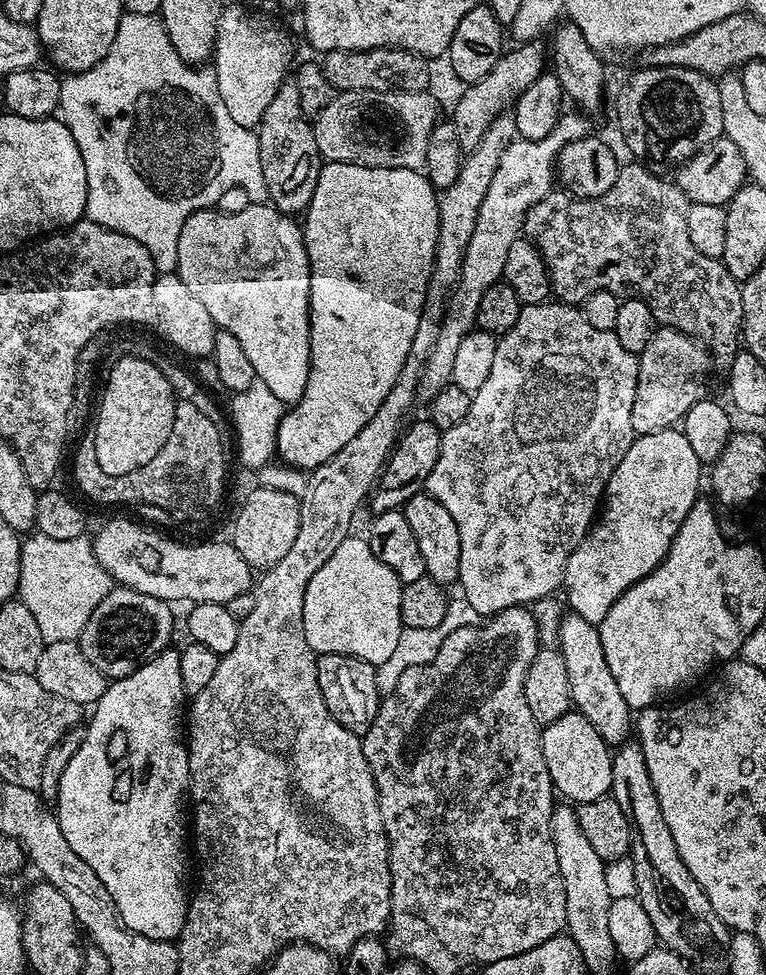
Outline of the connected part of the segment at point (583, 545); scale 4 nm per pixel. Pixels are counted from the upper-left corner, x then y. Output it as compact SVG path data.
M679 427L633 439L604 487L598 519L566 562L562 593L575 615L599 626L610 606L664 561L686 514L701 495L700 471L700 460Z

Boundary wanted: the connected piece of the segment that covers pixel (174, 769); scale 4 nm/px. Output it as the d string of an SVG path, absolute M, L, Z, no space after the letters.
M169 646L163 652L159 652L153 660L146 662L134 674L121 680L111 681L91 712L92 721L87 721L86 738L82 746L78 746L78 754L70 758L70 766L66 766L62 774L62 782L58 786L58 794L54 801L56 821L60 823L66 842L70 842L70 850L74 850L74 854L78 854L78 858L82 858L82 862L86 862L86 866L90 866L90 870L98 874L102 886L110 890L110 898L114 898L114 906L120 915L120 923L129 932L145 936L150 940L175 941L186 922L190 899L189 889L184 889L184 859L190 856L190 785L188 783L188 746L185 733L182 731L182 725L186 720L186 697L182 686L179 651Z

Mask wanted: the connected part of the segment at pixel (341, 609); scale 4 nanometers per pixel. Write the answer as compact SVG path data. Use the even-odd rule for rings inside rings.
M350 534L326 558L323 566L318 566L318 574L310 578L310 586L306 586L306 598L302 610L302 622L306 630L306 642L317 654L333 652L346 654L354 658L362 658L371 664L385 663L398 647L400 634L405 628L400 617L400 579L382 562L376 562L368 550L367 539L363 535Z

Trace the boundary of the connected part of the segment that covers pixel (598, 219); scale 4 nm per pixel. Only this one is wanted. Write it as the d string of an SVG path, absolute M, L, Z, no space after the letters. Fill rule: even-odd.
M632 162L636 164L625 163L621 167L618 174L618 182L614 182L614 186L610 186L610 190L606 190L606 194L602 194L593 200L578 200L568 195L563 190L553 190L546 198L542 198L542 202L538 202L528 213L524 219L523 235L535 244L536 248L544 255L544 261L548 264L548 277L552 283L551 295L559 298L563 303L573 306L583 305L585 298L591 292L614 292L621 298L635 298L646 302L646 306L650 306L650 310L654 314L657 325L666 328L677 328L679 332L684 332L687 336L695 338L697 341L712 340L712 348L710 352L713 357L716 356L720 360L727 361L736 355L742 344L742 333L744 331L744 311L742 310L742 287L741 281L736 280L730 274L730 270L726 270L723 262L714 258L706 258L706 254L698 254L698 249L690 242L690 234L686 230L686 210L689 206L689 198L687 194L678 187L671 179L663 180L660 176L655 176L648 168L643 168L643 163Z

